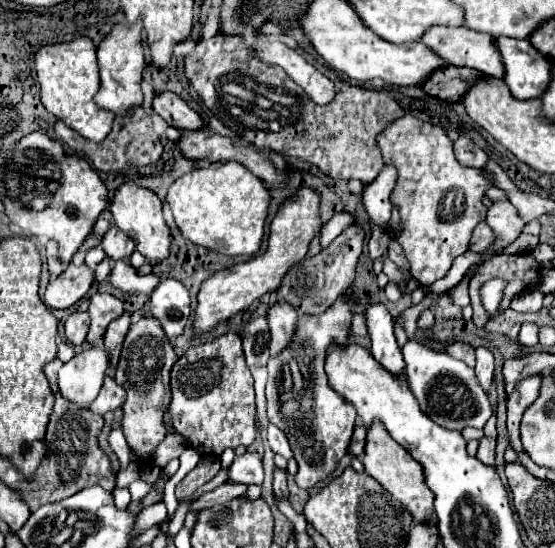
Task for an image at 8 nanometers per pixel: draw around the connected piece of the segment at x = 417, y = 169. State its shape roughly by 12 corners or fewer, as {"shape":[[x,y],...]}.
{"shape":[[410,114],[378,134],[398,172],[396,240],[420,284],[444,278],[494,186]]}

